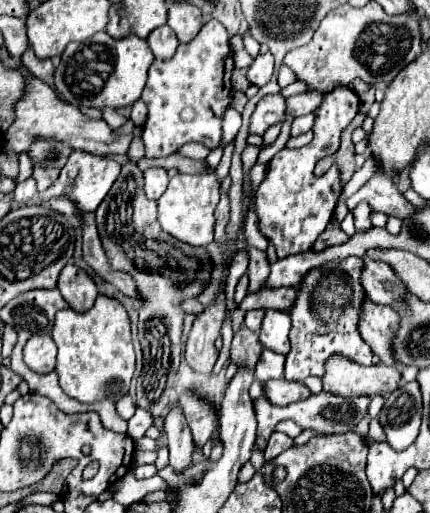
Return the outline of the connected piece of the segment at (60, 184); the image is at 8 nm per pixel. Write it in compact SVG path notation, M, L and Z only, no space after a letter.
M74 150L70 154L66 166L62 168L58 180L48 190L44 190L44 192L38 194L38 202L46 202L48 198L62 196L64 190L68 186L72 186L72 200L78 204L78 208L84 210L84 212L94 212L96 206L104 200L104 196L112 188L112 184L118 178L118 174L120 174L120 164L116 160L112 160L112 158L100 158L100 156L94 156L94 154L88 154L88 152Z

